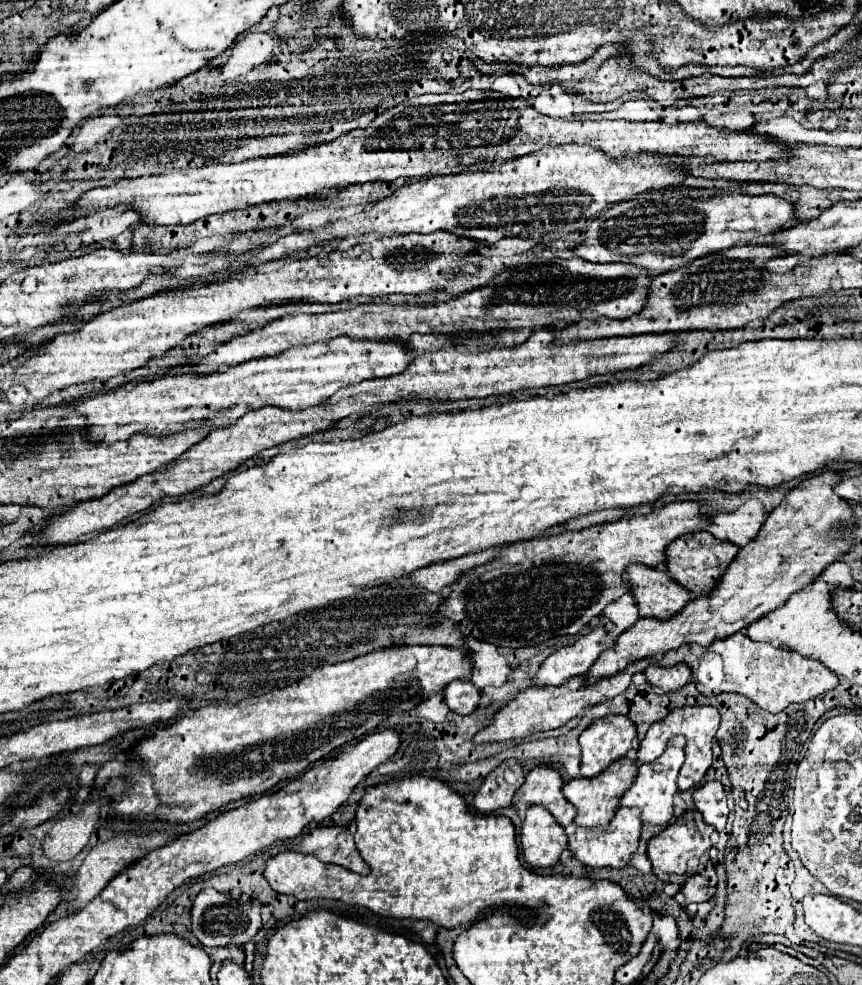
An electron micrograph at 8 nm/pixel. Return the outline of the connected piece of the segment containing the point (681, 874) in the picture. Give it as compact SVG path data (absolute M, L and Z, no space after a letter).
M698 810L684 812L680 818L676 818L674 824L666 826L660 834L650 838L648 858L652 862L652 872L662 882L672 882L672 884L682 884L684 878L698 874L708 862L708 850L712 848L712 842L710 842L712 832L714 828L704 824L702 814Z

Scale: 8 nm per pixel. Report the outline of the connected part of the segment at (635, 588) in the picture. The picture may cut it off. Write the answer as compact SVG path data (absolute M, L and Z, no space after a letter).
M630 564L622 576L630 584L640 618L664 620L678 614L692 600L692 594L674 582L666 570Z

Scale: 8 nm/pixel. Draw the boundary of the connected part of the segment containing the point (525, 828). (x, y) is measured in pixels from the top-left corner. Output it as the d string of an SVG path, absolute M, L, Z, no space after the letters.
M530 806L520 830L522 858L532 866L552 866L568 844L564 828L544 806Z

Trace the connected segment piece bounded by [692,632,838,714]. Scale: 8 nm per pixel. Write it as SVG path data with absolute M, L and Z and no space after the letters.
M742 632L724 640L716 638L708 648L692 646L692 650L698 654L694 680L700 694L716 696L722 692L736 692L772 714L784 710L792 702L816 698L838 684L838 676L832 674L822 662L814 662L812 658L804 658L784 648L774 648L768 642L748 640Z

